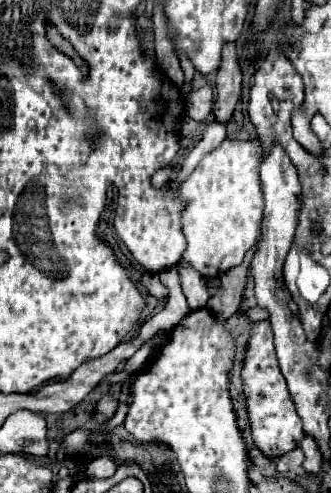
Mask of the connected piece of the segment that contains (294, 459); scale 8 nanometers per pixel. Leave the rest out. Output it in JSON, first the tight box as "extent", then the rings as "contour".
{"extent":[277,447,305,473],"contour":[[[297,447],[297,449],[285,453],[283,457],[277,459],[277,471],[279,471],[279,473],[293,471],[293,469],[297,469],[297,467],[303,465],[303,459],[305,459],[305,455],[303,455],[303,451]]]}

